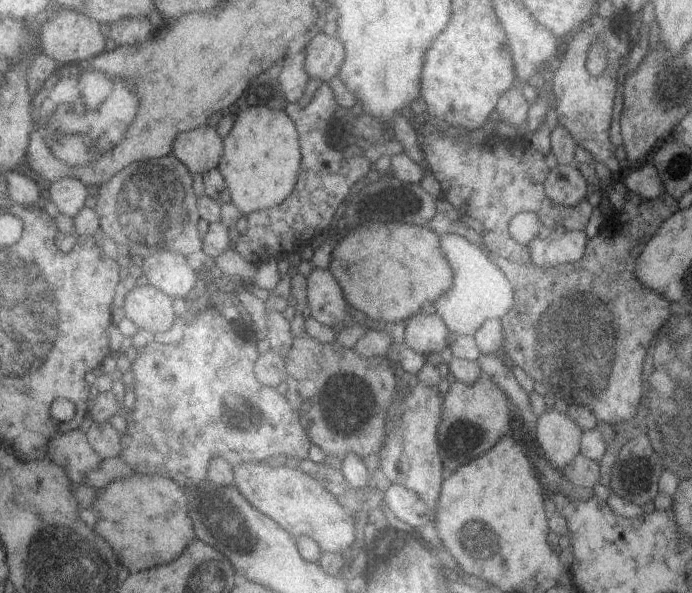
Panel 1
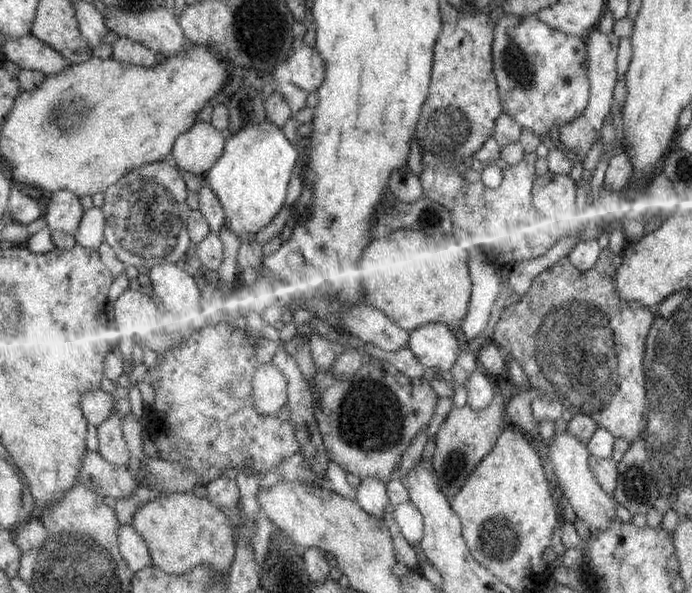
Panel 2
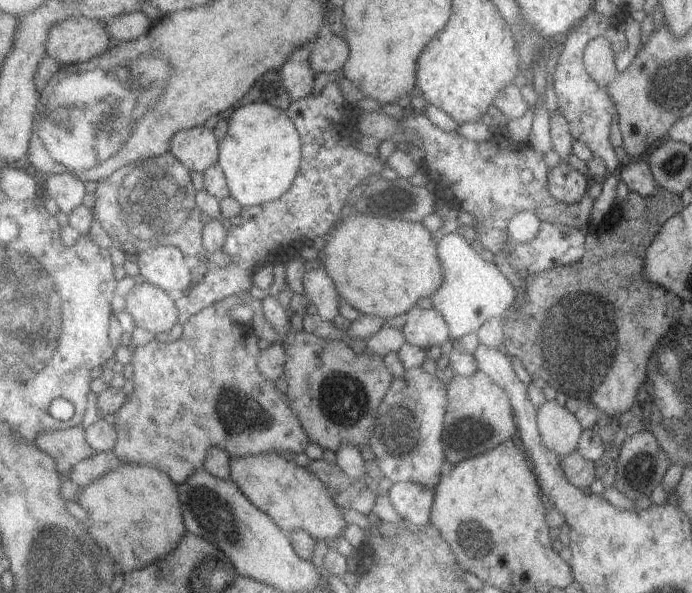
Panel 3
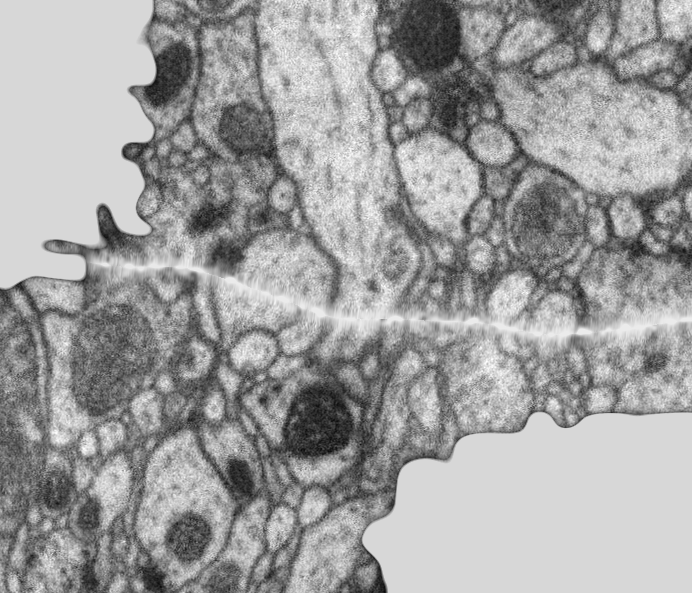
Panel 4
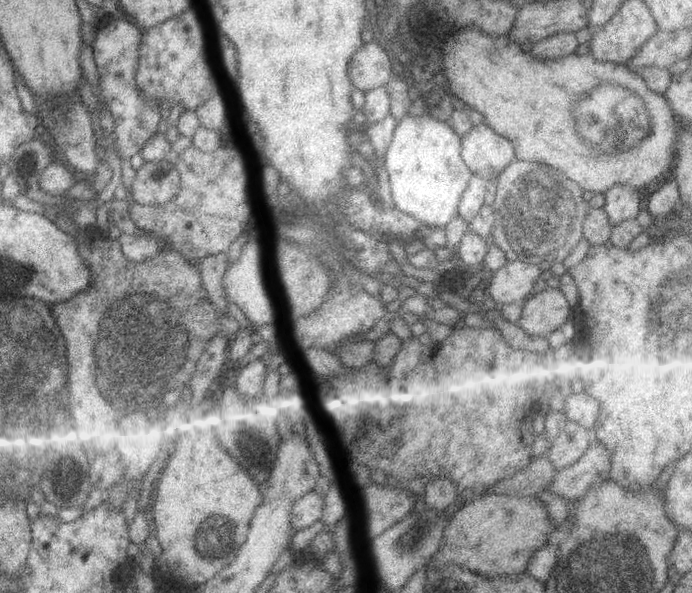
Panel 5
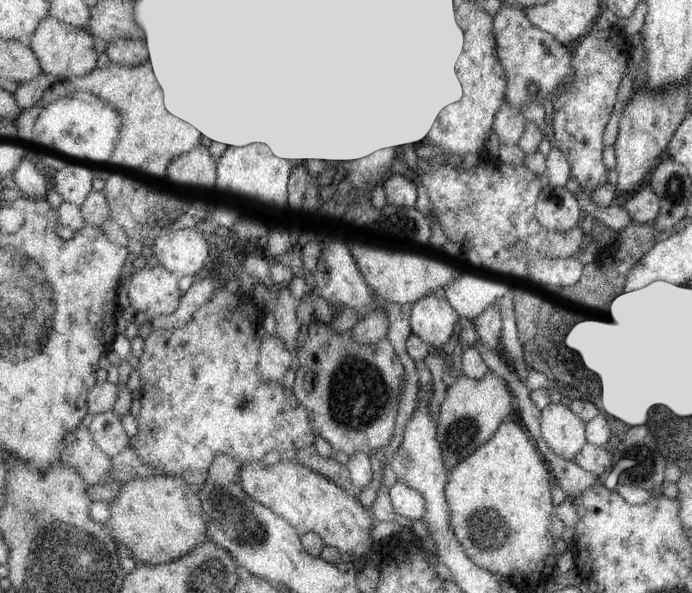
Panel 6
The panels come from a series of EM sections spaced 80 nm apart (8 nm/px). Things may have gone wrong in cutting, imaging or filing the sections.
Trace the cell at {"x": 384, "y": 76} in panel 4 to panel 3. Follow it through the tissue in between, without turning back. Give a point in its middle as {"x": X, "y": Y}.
{"x": 330, "y": 52}

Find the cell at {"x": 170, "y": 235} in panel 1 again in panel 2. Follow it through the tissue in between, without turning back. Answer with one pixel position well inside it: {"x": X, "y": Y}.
{"x": 148, "y": 212}

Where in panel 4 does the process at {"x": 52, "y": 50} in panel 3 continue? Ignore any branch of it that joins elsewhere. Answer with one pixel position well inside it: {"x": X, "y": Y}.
{"x": 633, "y": 25}

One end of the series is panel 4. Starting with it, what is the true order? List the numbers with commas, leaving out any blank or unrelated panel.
4, 2, 5, 6, 1, 3

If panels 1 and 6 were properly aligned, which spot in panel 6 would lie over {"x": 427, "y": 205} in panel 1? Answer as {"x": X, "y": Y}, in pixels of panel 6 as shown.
{"x": 420, "y": 228}

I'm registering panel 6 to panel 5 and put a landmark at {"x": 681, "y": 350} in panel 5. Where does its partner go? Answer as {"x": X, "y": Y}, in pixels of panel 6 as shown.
{"x": 13, "y": 335}

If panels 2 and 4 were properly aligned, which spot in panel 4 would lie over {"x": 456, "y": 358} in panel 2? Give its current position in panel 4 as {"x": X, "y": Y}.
{"x": 234, "y": 358}

